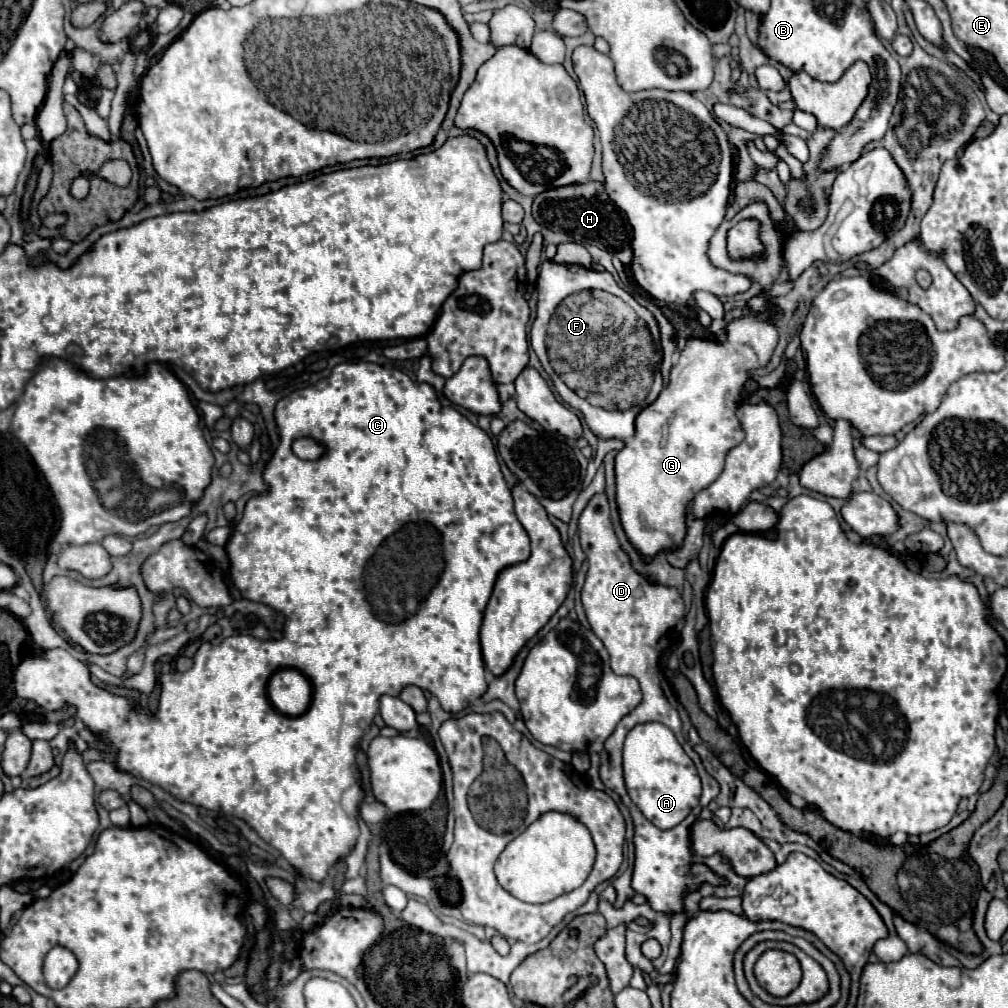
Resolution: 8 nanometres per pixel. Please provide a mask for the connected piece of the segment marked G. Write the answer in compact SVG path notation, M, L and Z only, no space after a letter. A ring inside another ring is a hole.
M751 315L731 321L727 333L729 335L725 341L687 341L677 367L671 371L671 381L667 389L663 389L661 395L637 415L635 437L629 439L615 457L615 503L621 527L629 543L637 549L639 555L645 557L647 563L659 551L673 551L683 545L687 533L685 517L691 499L719 477L725 465L725 455L745 439L735 411L741 403L741 389L749 377L749 369L765 367L779 339L773 323Z

